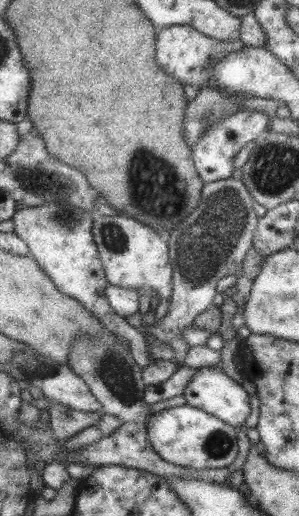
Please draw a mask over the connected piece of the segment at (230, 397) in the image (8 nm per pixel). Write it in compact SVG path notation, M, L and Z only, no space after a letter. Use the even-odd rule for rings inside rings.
M218 365L198 367L182 389L186 404L196 407L229 426L243 425L249 413L249 395L231 380Z

